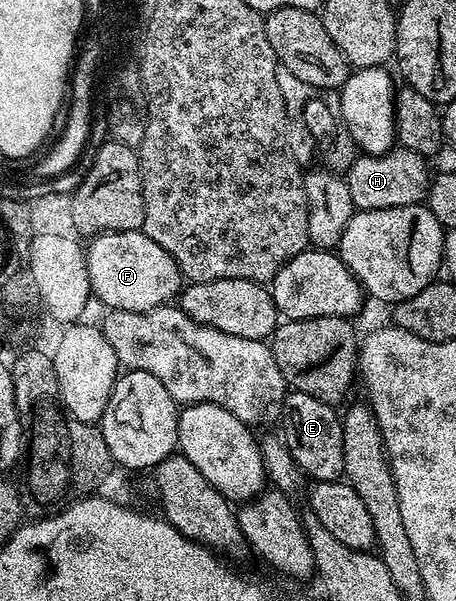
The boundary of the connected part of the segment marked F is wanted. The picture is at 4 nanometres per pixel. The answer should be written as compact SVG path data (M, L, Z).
M143 231L98 233L88 245L85 261L92 296L110 310L146 313L170 304L183 289L181 269L175 259Z

